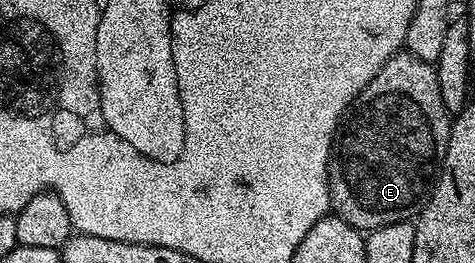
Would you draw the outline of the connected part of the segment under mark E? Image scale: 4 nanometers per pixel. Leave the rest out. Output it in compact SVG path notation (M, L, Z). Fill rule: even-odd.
M405 50L390 57L388 62L384 62L376 78L372 78L372 82L364 86L364 90L357 96L354 103L347 108L346 115L342 117L342 123L338 125L338 131L334 134L334 144L330 148L330 207L333 215L339 216L344 222L348 222L353 228L359 230L373 230L401 220L413 221L417 218L423 206L430 201L430 195L434 193L434 181L438 178L442 159L446 153L451 123L451 113L446 111L444 98L440 98L440 84L436 78L435 65L424 62Z

